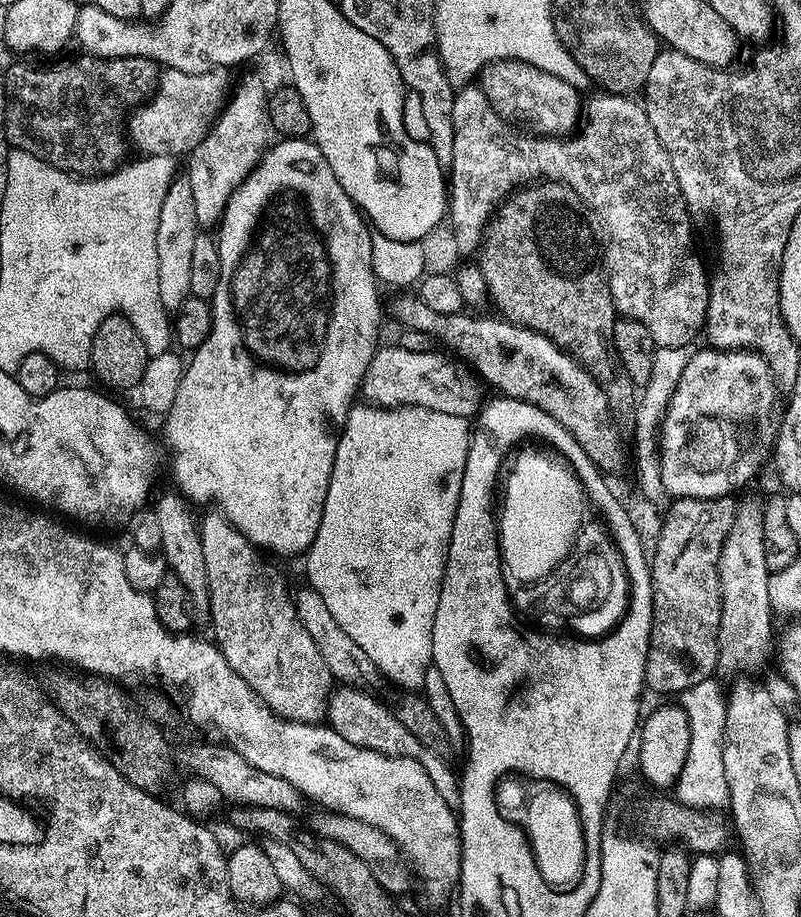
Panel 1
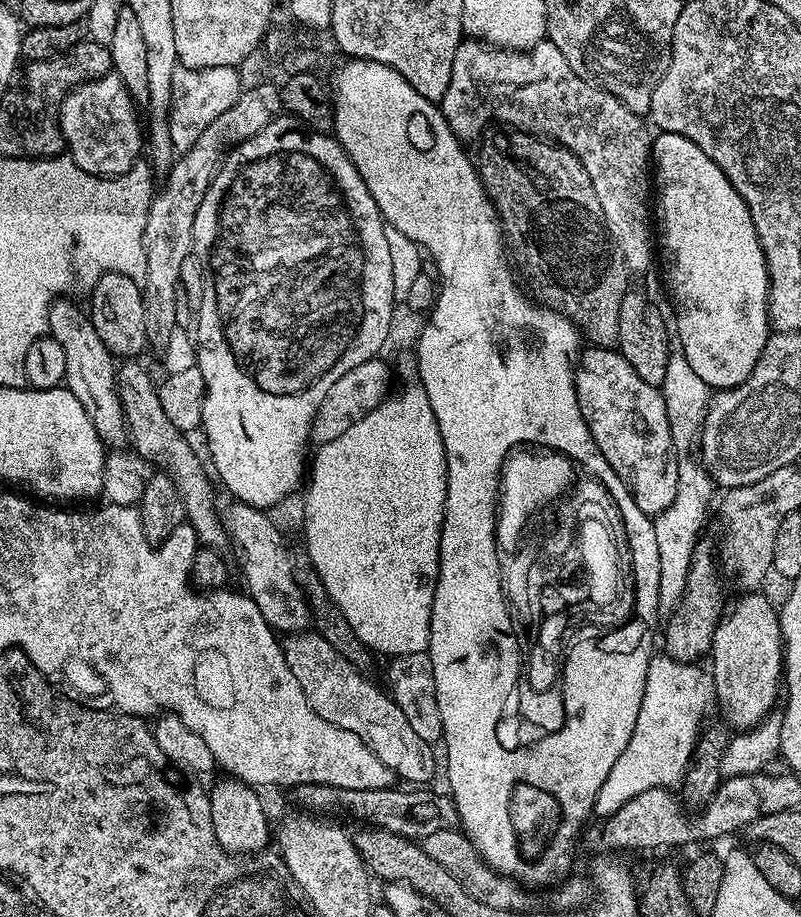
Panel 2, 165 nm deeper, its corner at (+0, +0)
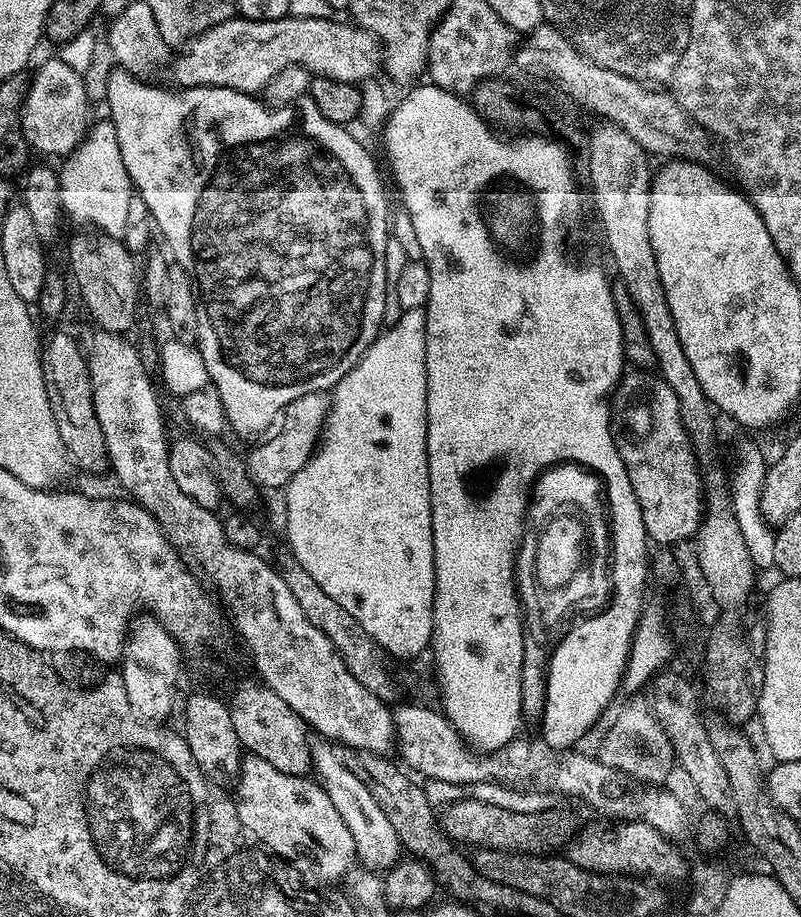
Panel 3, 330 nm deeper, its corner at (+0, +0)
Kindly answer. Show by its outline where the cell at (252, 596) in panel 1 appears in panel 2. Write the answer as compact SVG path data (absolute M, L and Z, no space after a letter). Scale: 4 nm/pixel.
M126 360L122 363L116 371L116 389L122 402L125 429L130 437L130 444L132 440L131 447L138 453L141 461L149 460L150 463L157 464L155 467L163 470L172 479L174 486L178 486L184 515L187 523L195 530L197 541L201 545L219 549L220 543L226 540L226 533L218 504L216 508L216 496L212 493L213 481L210 476L208 481L195 450L188 445L189 437L171 425L163 413L159 387L155 379L152 380L147 370L138 364L139 361Z

